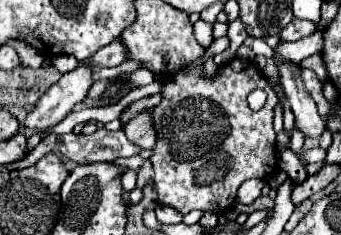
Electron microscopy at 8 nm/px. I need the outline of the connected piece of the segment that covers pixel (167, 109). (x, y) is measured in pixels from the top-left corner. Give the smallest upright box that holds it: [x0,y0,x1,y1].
[151,58,277,214]

